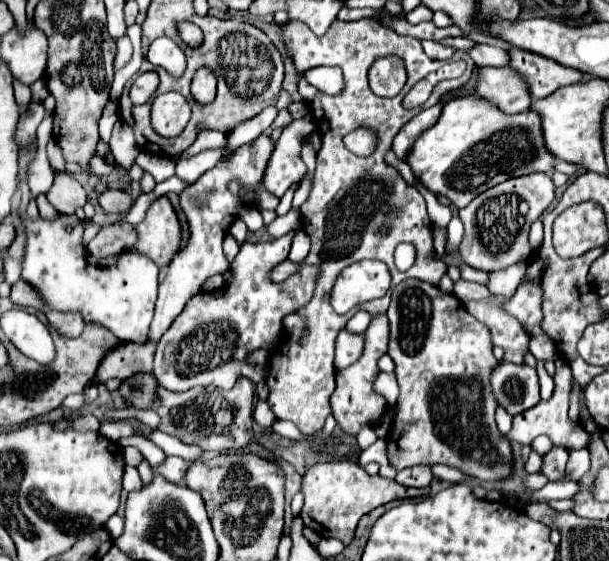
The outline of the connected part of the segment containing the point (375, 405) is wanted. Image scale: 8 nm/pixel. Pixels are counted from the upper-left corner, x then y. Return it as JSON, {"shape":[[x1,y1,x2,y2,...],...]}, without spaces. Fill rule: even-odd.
{"shape":[[385,315,373,317,373,321,371,321,371,325,369,325,369,329,365,331,363,337,365,337,365,347,363,347,361,357,353,365,337,371,337,387,335,387,331,401,329,401,333,417,337,419,339,427,349,435,357,435,357,431,363,423,369,423,369,425,377,423,377,419,381,419,381,415,385,413,385,407,387,407,385,399,373,391,373,381,379,373,377,361,379,361,381,355,385,355,385,347,389,343,389,321,387,321,387,317]]}

